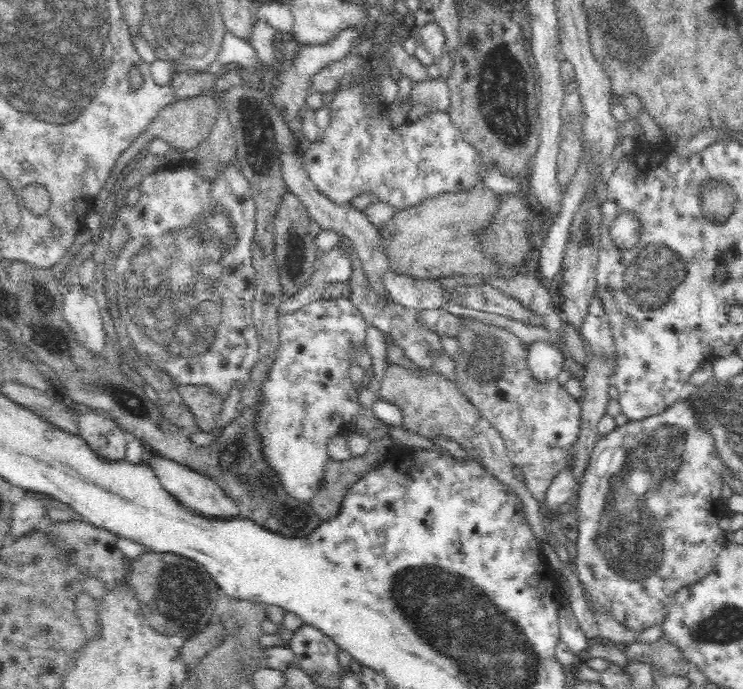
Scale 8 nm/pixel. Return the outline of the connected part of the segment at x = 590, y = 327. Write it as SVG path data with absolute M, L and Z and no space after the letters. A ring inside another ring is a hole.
M594 297L587 306L587 313L582 319L580 331L592 350L596 350L599 354L607 352L607 354L614 356L614 344L609 331L609 321L598 297Z

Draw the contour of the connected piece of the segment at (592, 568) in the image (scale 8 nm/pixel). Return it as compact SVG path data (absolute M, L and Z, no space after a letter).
M680 400L670 406L663 414L650 416L645 420L629 421L624 426L618 426L613 432L600 439L596 439L591 453L587 458L586 466L583 468L582 476L579 478L579 490L576 497L574 510L578 520L578 536L576 544L572 547L573 575L579 578L579 585L583 595L589 602L591 609L604 616L611 616L616 622L621 622L630 628L646 630L656 624L662 624L666 614L672 608L675 594L685 586L696 584L702 580L714 566L727 543L726 531L720 528L720 519L727 512L727 504L722 500L723 466L719 456L713 447L713 438L700 431L696 423L696 415L687 409L686 403Z

